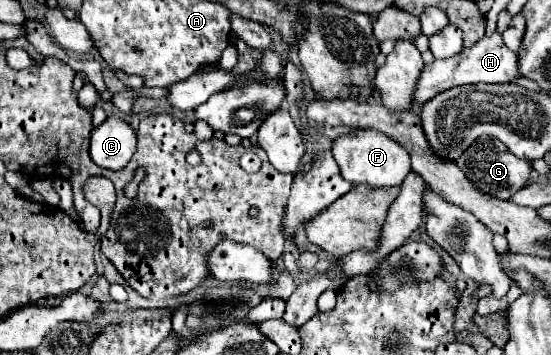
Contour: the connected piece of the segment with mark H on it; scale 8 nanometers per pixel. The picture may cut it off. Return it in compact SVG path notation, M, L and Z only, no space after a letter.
M493 33L491 37L483 37L481 41L477 41L475 47L463 49L455 57L437 59L437 61L433 61L433 65L427 65L421 73L419 83L417 83L415 105L421 107L425 101L435 97L437 93L441 93L445 89L451 89L451 87L457 87L457 85L467 85L467 83L513 83L519 77L523 77L523 75L519 73L517 53L507 49L507 45L503 45L503 39L501 39L499 33Z

